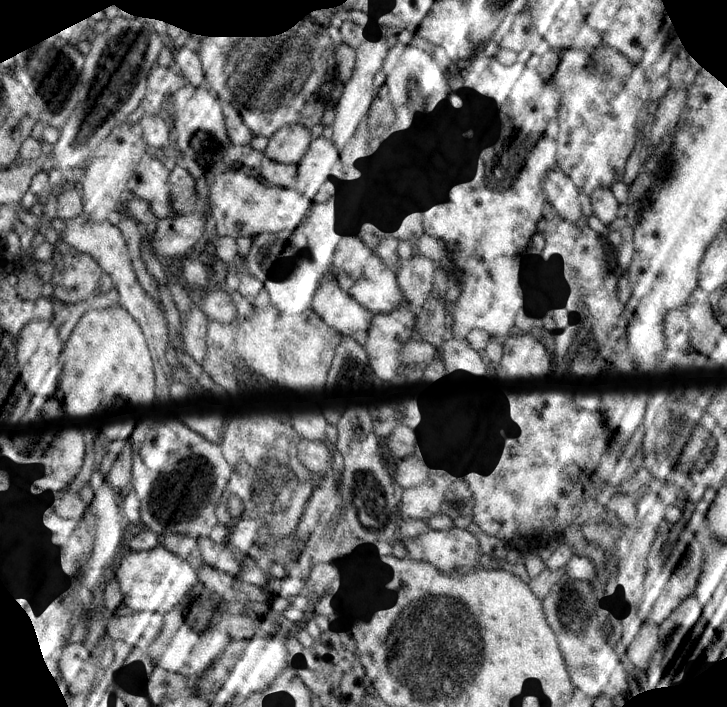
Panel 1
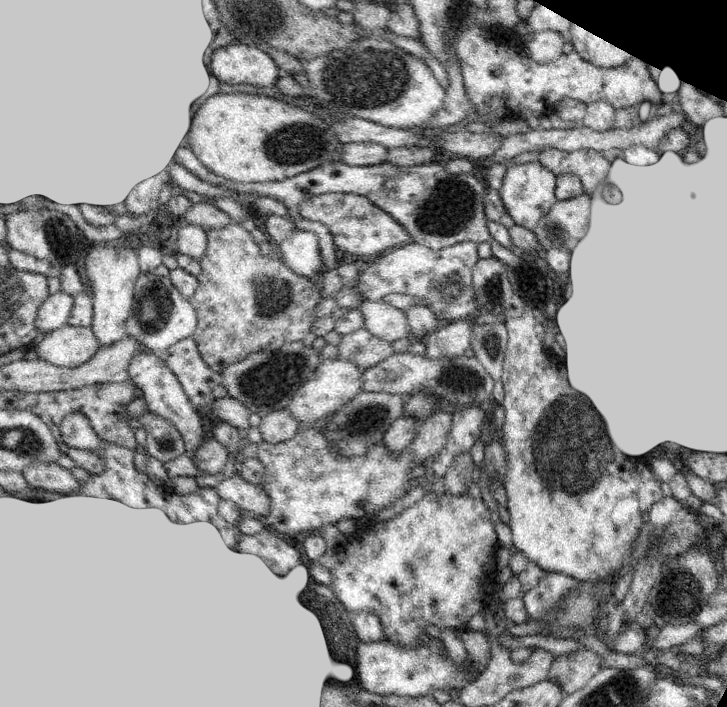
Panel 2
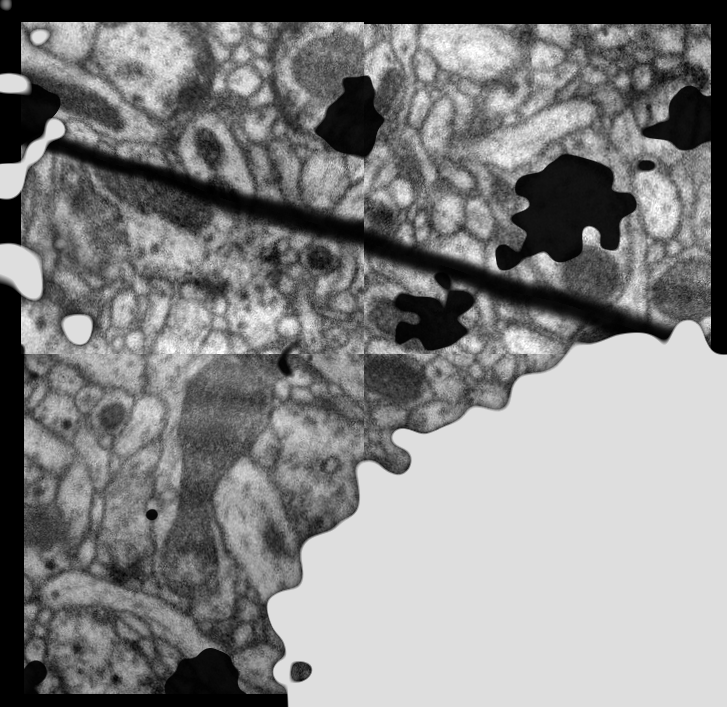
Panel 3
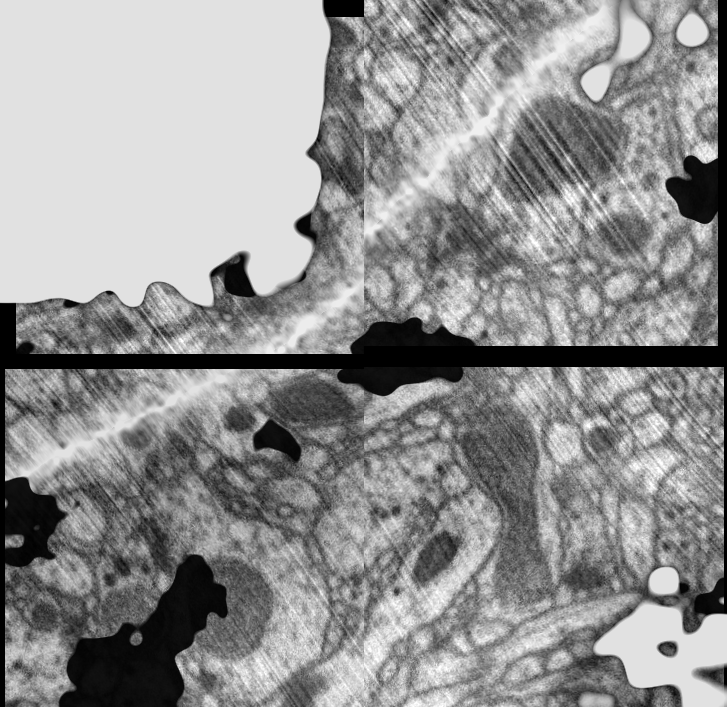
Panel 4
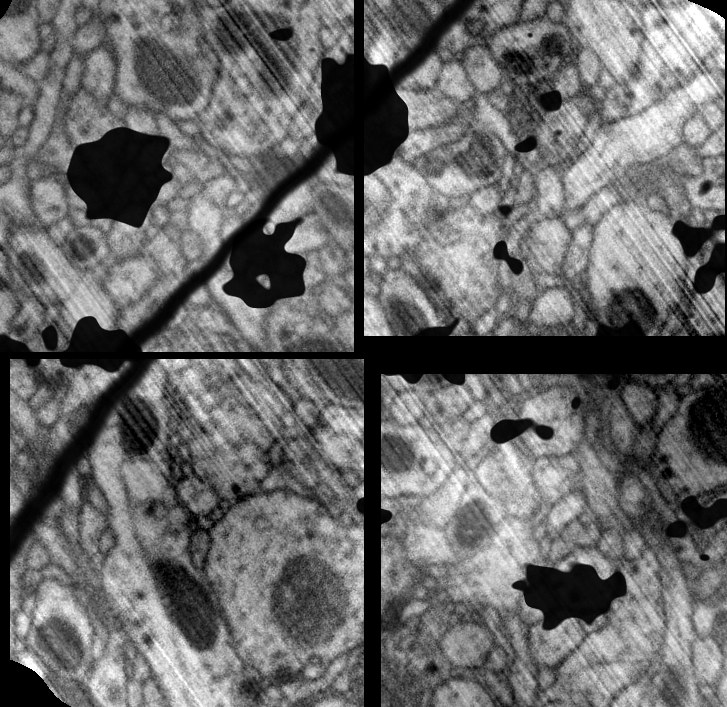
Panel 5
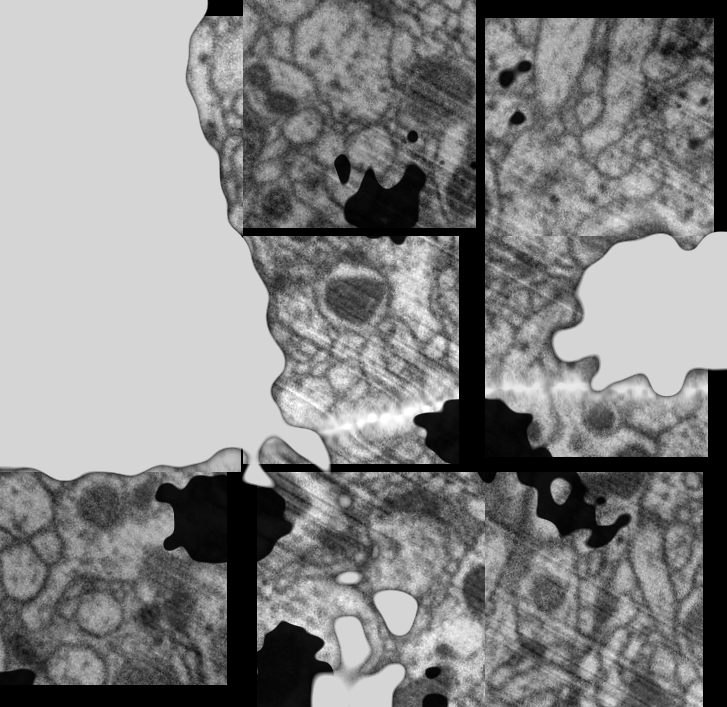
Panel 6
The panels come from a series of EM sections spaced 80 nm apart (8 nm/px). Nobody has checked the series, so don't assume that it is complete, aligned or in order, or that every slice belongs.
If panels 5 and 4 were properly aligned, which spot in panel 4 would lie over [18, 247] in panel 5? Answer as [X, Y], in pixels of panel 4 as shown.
[654, 474]

